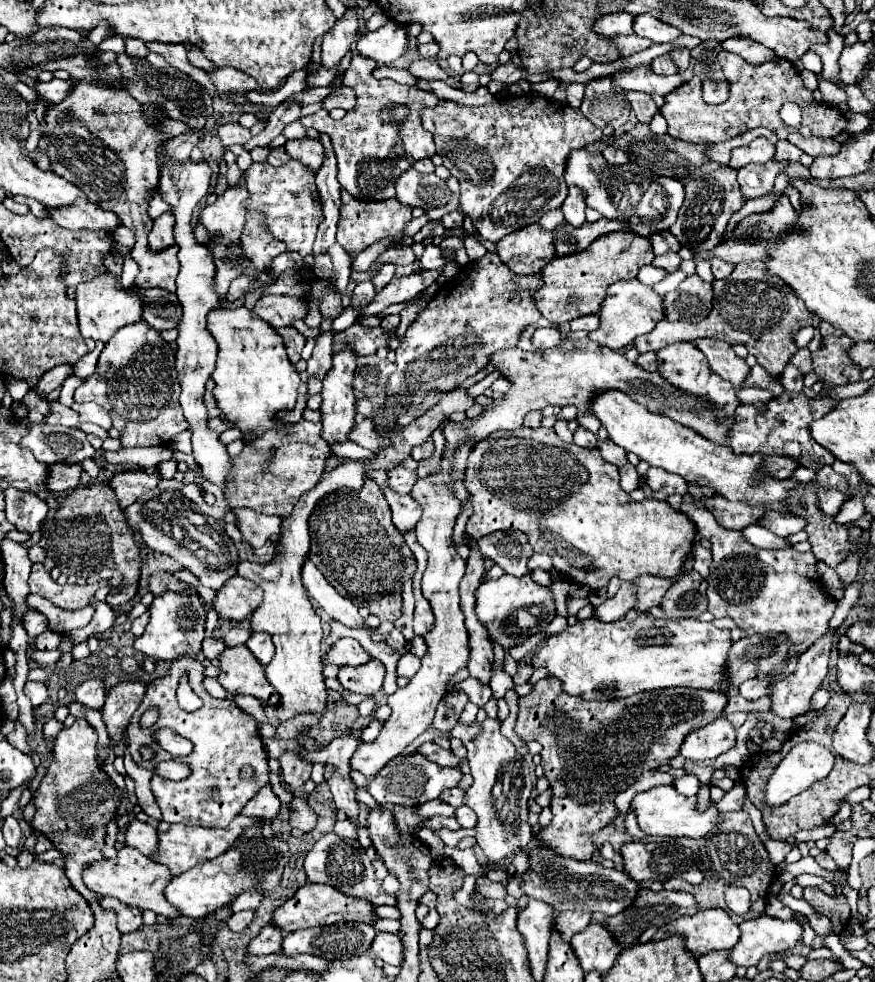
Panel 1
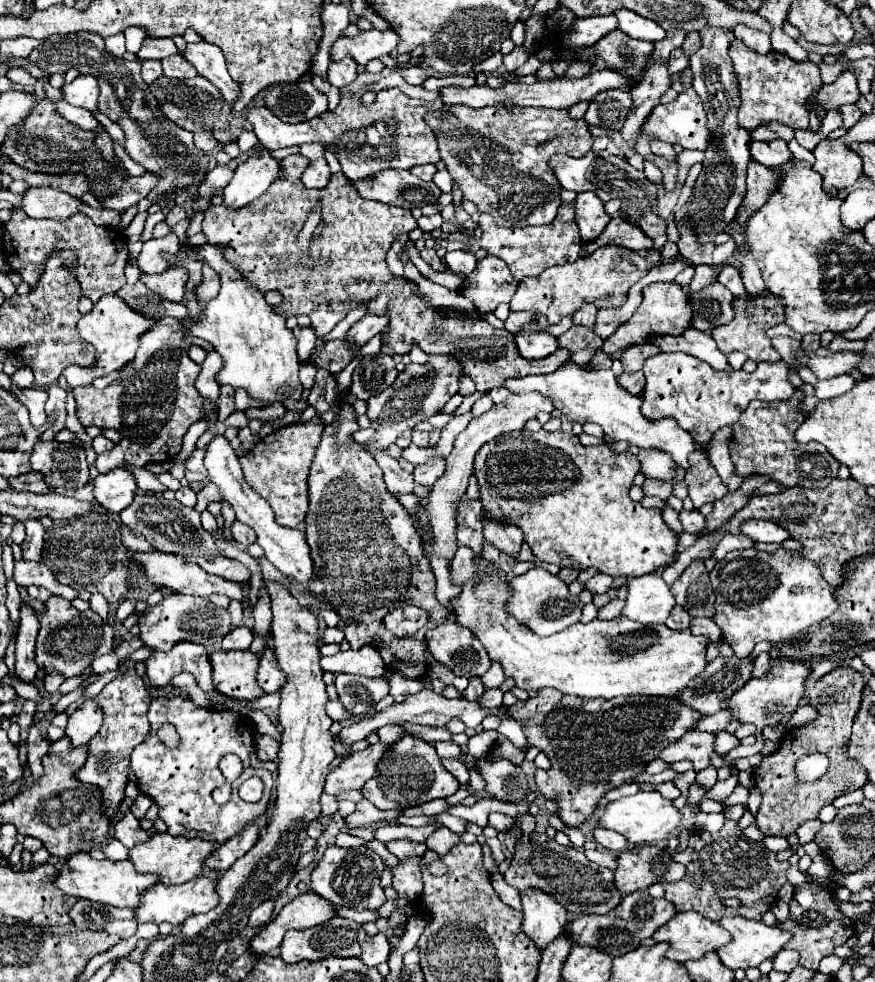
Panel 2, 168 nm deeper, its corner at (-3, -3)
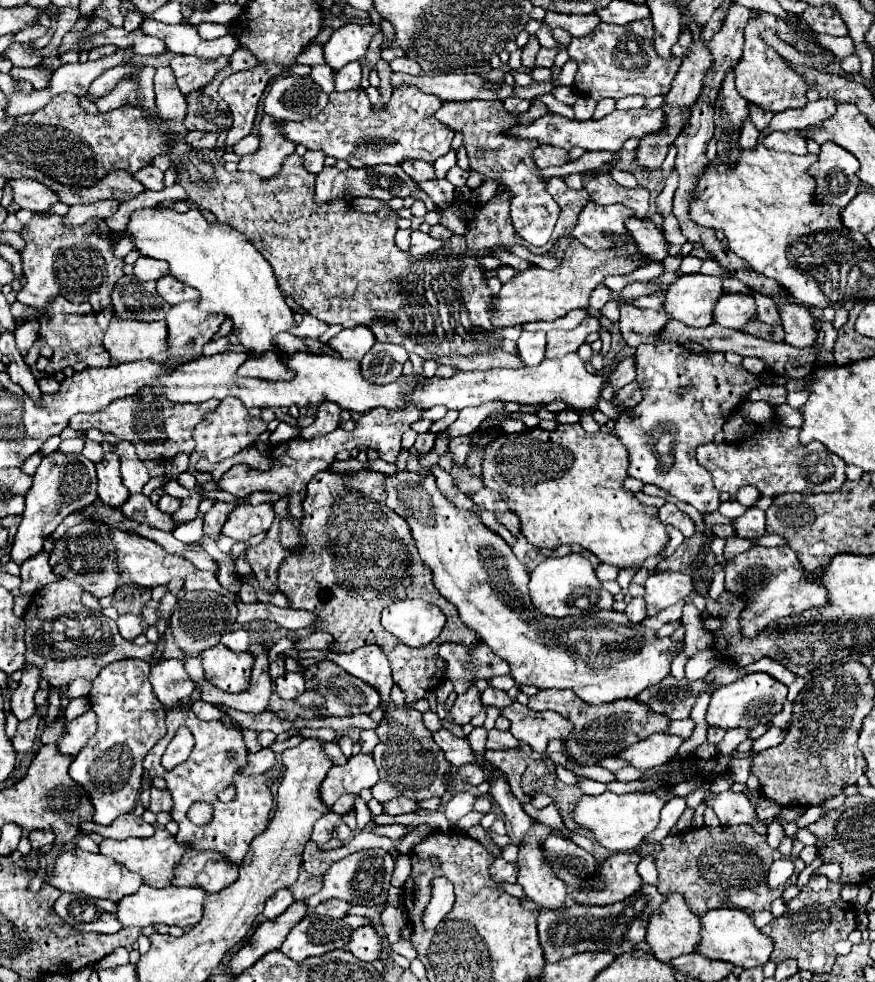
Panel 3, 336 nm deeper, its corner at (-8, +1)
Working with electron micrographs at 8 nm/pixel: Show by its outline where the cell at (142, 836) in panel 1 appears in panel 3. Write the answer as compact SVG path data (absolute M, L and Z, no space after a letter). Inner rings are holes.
M127 814L127 816L119 816L119 820L115 820L115 824L111 824L111 828L93 828L93 832L101 834L103 838L109 840L127 840L127 838L145 838L151 836L155 832L155 828L151 824L147 824L143 818L135 816L135 814Z

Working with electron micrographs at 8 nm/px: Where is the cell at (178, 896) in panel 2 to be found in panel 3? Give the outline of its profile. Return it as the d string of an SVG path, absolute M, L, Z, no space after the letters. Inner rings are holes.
M141 886L135 894L123 898L117 902L117 920L121 928L131 928L131 926L149 926L149 924L169 924L169 926L183 926L183 928L193 928L195 924L201 922L203 916L203 900L205 892L199 892L199 888L175 888L175 886L165 886L165 888L151 888L151 886Z

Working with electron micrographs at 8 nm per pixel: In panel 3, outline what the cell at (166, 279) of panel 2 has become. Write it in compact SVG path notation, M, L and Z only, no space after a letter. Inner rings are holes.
M163 276L159 282L157 282L157 288L159 288L159 294L161 298L175 306L175 304L181 304L181 302L187 302L187 300L197 300L199 298L199 292L179 280L175 280L173 276Z

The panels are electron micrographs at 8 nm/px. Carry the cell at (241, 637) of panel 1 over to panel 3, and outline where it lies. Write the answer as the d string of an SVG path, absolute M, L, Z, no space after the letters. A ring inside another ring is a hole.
M241 628L241 630L235 630L235 632L223 634L221 644L223 644L223 646L227 646L229 650L233 650L233 652L249 650L249 632Z

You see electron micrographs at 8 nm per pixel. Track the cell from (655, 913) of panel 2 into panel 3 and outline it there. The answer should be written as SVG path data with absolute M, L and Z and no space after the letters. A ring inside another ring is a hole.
M643 884L639 892L627 900L611 906L563 906L557 910L541 910L539 914L539 942L545 962L559 962L581 952L611 952L613 956L625 954L645 940L649 914L663 904L663 896L655 886Z

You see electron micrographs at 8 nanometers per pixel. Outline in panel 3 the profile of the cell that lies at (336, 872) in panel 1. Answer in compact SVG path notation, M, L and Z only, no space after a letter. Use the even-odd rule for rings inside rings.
M359 850L335 864L331 864L329 872L323 876L323 890L315 896L305 900L307 910L311 912L319 902L329 898L339 898L349 904L363 904L363 906L379 906L387 900L389 880L395 868L395 860L385 850Z

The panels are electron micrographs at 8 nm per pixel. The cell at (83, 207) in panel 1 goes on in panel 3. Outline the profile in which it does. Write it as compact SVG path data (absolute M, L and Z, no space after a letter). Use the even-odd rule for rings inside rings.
M33 178L7 180L5 184L11 186L13 200L19 204L19 208L25 208L31 212L45 212L49 206L57 202L57 196L47 186L43 186Z

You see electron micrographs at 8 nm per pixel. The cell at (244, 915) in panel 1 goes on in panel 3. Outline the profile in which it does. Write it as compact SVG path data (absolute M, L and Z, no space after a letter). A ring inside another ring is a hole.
M283 888L283 890L275 892L275 894L267 900L265 910L263 910L263 916L265 916L265 918L277 918L277 916L283 914L293 902L295 902L293 894L291 894L287 888Z

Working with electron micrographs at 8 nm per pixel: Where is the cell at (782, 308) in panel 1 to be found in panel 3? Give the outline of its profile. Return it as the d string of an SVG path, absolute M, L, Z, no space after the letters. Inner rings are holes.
M625 358L625 360L621 360L619 366L609 374L601 398L603 398L603 400L611 400L613 394L615 394L619 388L627 386L627 384L633 382L633 380L635 380L635 362L633 362L633 358Z

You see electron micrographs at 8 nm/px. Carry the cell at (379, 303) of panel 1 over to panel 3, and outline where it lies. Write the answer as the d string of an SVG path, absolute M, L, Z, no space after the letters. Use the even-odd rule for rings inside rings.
M357 326L349 330L341 330L335 338L327 342L341 358L358 360L367 354L367 350L375 344L375 336L367 326Z

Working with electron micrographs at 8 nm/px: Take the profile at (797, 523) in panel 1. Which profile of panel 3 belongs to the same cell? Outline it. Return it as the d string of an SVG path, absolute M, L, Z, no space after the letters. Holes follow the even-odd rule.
M749 508L743 516L735 518L731 522L733 530L735 530L735 536L737 538L759 538L763 534L767 534L765 530L765 512L759 510L759 508Z

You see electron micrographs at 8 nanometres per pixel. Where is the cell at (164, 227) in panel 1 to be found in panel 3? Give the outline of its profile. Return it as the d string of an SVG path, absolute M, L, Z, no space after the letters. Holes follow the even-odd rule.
M139 256L139 260L135 262L135 276L139 280L159 280L165 274L169 274L169 268L167 264L163 264L163 260Z

